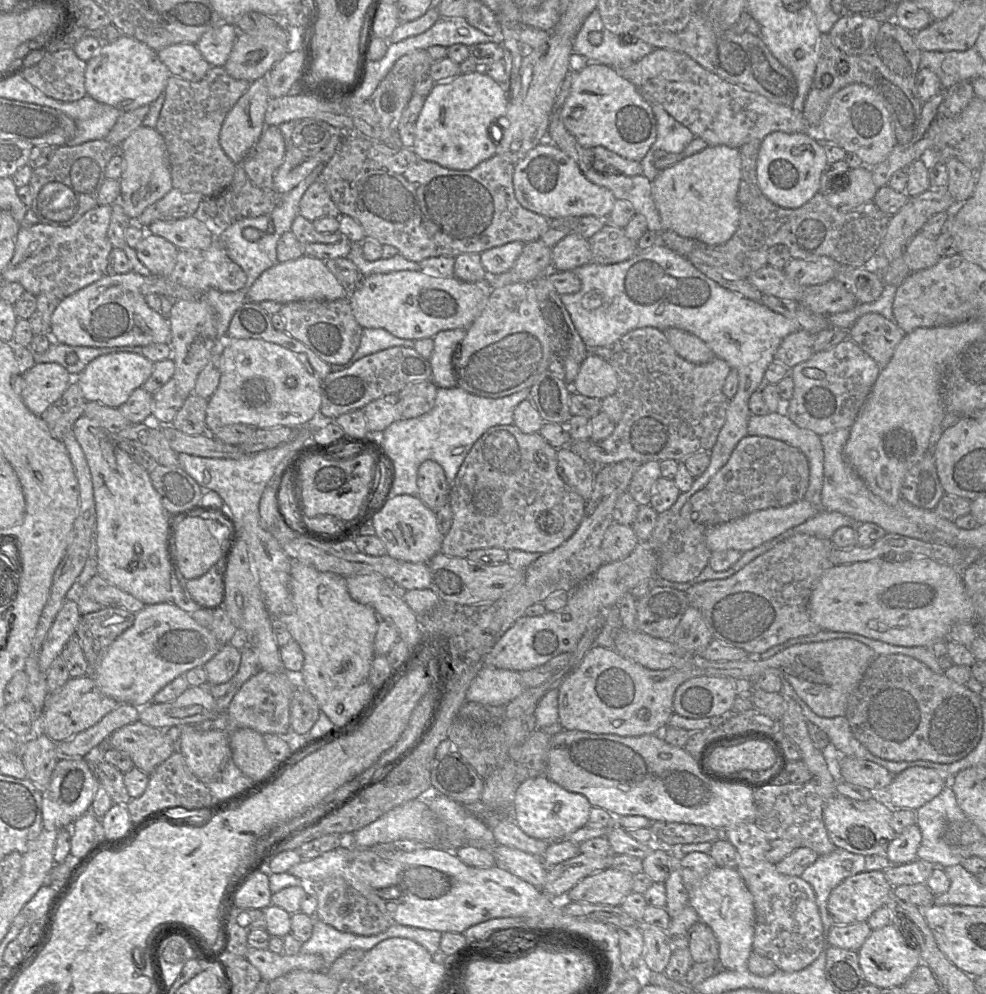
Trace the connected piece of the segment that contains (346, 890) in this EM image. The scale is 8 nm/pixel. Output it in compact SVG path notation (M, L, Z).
M326 878L306 884L316 894L318 905L315 916L341 932L370 936L384 932L392 923L372 902L342 878Z

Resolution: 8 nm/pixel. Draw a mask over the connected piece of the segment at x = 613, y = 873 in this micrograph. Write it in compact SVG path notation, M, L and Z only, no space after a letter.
M607 868L579 881L565 896L565 900L621 906L625 897L632 892L632 877L628 872Z

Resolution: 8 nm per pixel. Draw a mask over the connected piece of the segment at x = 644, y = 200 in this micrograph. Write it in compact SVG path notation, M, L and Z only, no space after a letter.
M585 156L583 162L577 166L590 182L607 188L618 200L630 202L635 213L645 217L649 231L657 234L663 231L660 215L651 194L651 181L648 178L644 175L625 176L619 172L598 172Z

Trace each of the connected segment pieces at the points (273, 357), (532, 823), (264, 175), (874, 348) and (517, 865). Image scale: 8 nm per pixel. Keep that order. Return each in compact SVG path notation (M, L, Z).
M226 339L220 347L220 382L208 399L206 433L232 424L244 424L255 429L302 427L320 414L321 380L308 372L297 355L275 343L259 339Z
M545 775L526 779L515 793L513 820L529 837L544 841L557 841L588 823L591 804L581 794L569 792Z
M266 126L243 160L242 167L253 185L263 191L273 188L273 176L285 156L285 141L278 126Z
M878 313L864 314L848 330L848 337L881 368L889 362L904 334L894 320Z
M495 845L491 851L497 865L542 890L547 867L541 858L503 845Z

